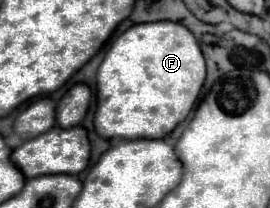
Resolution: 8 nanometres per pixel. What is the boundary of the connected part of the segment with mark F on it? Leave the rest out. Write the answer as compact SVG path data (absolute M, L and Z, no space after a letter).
M156 21L156 23L140 23L126 29L122 35L114 39L110 45L96 81L96 99L98 109L94 117L94 125L98 135L104 139L162 139L166 137L178 123L182 123L188 113L194 109L200 89L206 79L206 61L200 51L200 45L190 29L174 21Z

